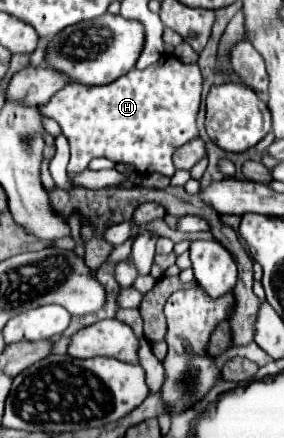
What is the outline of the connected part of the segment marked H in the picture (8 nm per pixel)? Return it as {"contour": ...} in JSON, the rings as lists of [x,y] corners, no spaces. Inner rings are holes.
{"contour":[[[162,54],[162,58],[144,68],[144,70],[130,70],[128,74],[120,76],[112,84],[106,86],[84,86],[70,82],[58,94],[54,94],[46,104],[40,106],[40,112],[46,118],[52,118],[62,128],[62,134],[66,136],[70,144],[70,162],[68,162],[68,174],[80,174],[88,168],[90,160],[94,158],[108,158],[112,162],[124,162],[134,164],[138,174],[174,174],[172,154],[176,148],[186,144],[188,140],[198,138],[196,128],[196,114],[200,108],[200,96],[202,96],[202,74],[198,64],[184,64],[172,54]]]}

